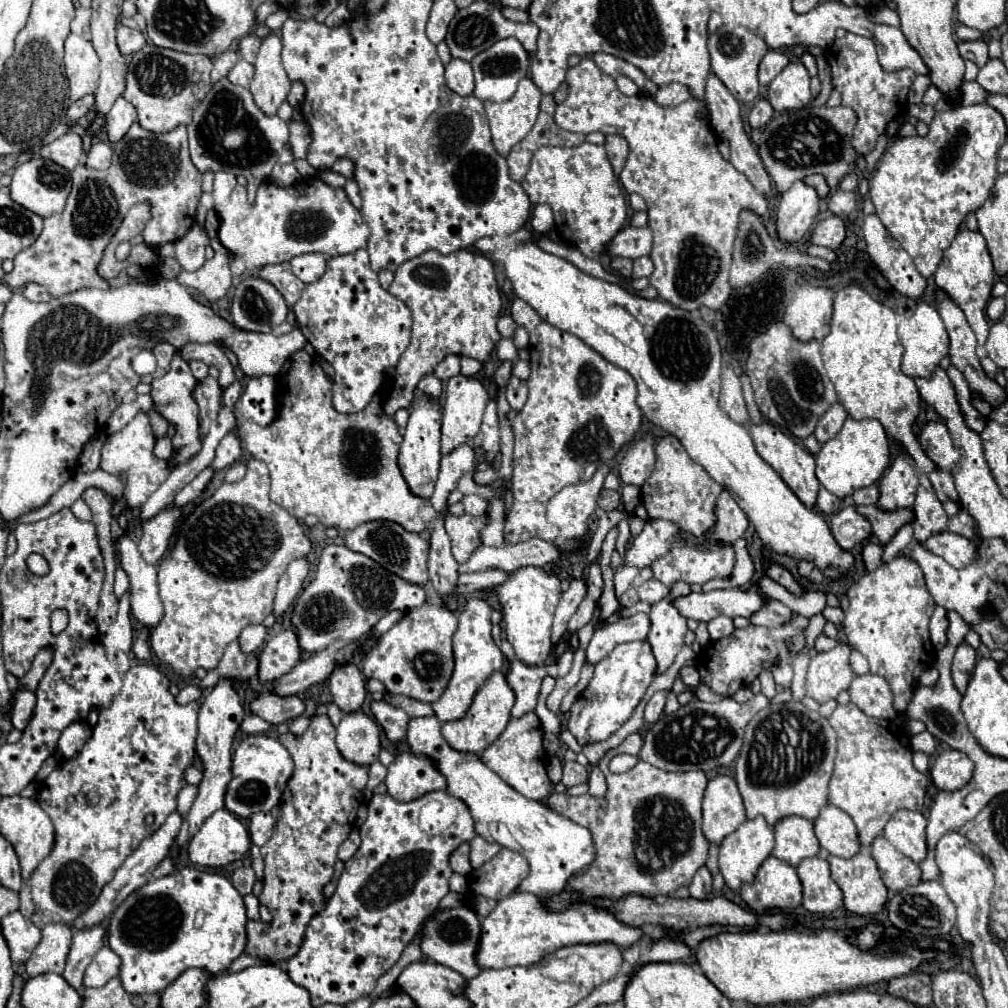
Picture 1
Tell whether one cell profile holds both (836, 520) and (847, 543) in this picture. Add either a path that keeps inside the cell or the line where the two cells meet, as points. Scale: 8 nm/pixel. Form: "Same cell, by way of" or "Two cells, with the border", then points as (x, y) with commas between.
Same cell, by way of (839, 536)

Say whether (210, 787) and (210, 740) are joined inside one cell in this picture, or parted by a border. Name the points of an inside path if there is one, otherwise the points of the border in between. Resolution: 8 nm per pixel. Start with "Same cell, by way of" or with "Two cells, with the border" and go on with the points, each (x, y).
Same cell, by way of (212, 759)

